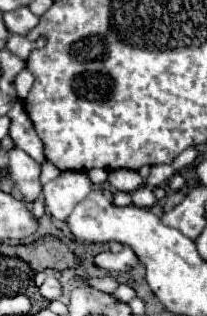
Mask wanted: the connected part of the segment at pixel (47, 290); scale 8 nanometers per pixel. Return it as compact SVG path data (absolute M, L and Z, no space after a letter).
M48 276L48 278L44 280L44 284L40 286L40 294L42 294L46 300L58 300L58 298L62 296L62 286L60 286L60 282L58 282L56 278Z

